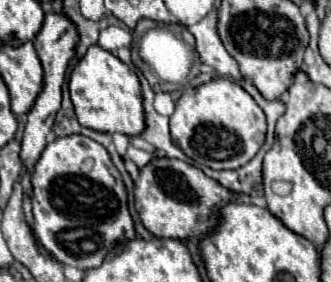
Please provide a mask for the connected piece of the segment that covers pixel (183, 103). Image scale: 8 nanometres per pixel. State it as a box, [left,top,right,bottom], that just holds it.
[170,79,266,169]

